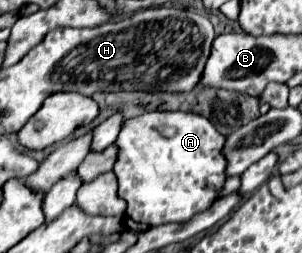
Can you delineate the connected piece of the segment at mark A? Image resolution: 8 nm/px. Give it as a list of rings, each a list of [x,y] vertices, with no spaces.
[[[153,111],[133,118],[133,122],[123,122],[115,142],[117,160],[113,172],[119,180],[119,196],[127,202],[127,212],[123,216],[125,228],[145,232],[159,224],[183,224],[195,214],[205,212],[217,200],[227,180],[227,158],[223,154],[225,140],[227,138],[219,134],[205,116],[191,112]]]

